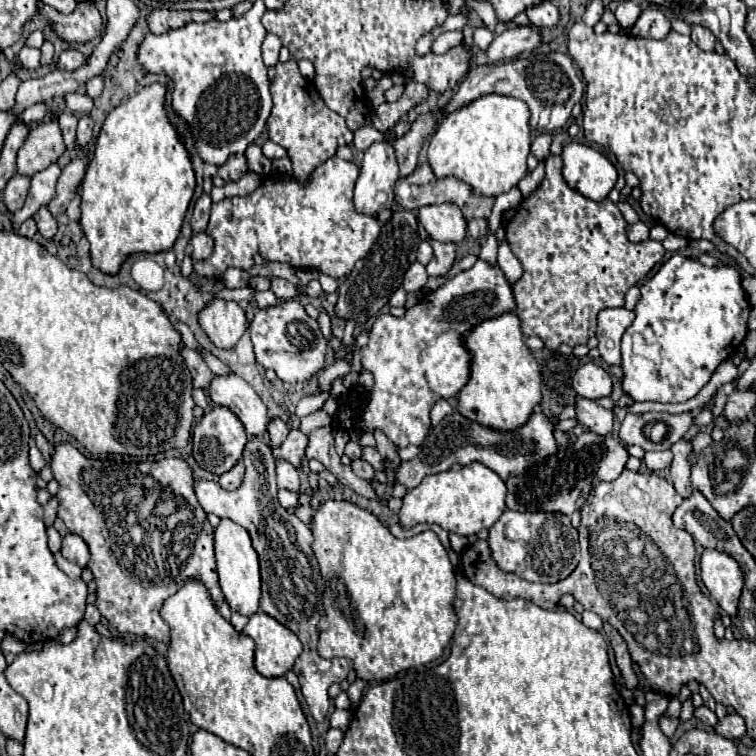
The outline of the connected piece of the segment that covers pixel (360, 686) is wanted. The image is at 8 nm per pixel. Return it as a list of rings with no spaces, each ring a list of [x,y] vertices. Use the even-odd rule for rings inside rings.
[[[355,680],[349,690],[347,690],[347,696],[351,700],[351,710],[355,710],[359,706],[359,700],[363,696],[363,690],[365,690],[365,680]]]

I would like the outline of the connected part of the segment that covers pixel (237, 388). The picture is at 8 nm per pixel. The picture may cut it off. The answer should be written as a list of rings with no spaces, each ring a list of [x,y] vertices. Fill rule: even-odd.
[[[237,374],[217,376],[209,386],[209,398],[219,406],[227,406],[243,422],[249,436],[259,438],[265,434],[269,420],[267,406]]]

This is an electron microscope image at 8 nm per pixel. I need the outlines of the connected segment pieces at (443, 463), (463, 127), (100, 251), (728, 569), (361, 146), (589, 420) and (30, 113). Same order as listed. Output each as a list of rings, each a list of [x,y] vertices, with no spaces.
[[[537,410],[525,426],[513,432],[497,432],[485,428],[455,412],[443,418],[443,422],[431,430],[431,434],[421,446],[421,452],[413,460],[401,462],[397,466],[393,478],[397,484],[403,484],[405,488],[415,488],[425,476],[445,472],[451,468],[451,464],[465,466],[471,462],[481,462],[505,480],[509,474],[521,474],[555,452],[557,452],[557,442],[553,438],[553,422],[549,422],[549,418],[541,410]]]
[[[489,94],[455,110],[439,124],[429,142],[427,158],[437,178],[455,176],[469,184],[475,194],[499,196],[517,186],[527,174],[529,148],[531,128],[527,104],[517,98]]]
[[[151,84],[109,112],[105,118],[87,174],[81,182],[81,228],[91,244],[91,262],[103,274],[115,276],[129,254],[169,250],[179,232],[195,190],[189,152],[165,114],[165,86]]]
[[[703,550],[701,580],[717,604],[731,616],[737,616],[737,602],[743,590],[743,570],[739,564],[717,550]]]
[[[361,126],[359,130],[353,132],[353,146],[361,152],[365,152],[371,144],[381,142],[381,140],[385,140],[385,136],[383,132],[375,130],[375,126]]]
[[[577,398],[577,422],[581,426],[585,426],[587,430],[599,434],[599,436],[607,436],[611,432],[613,426],[613,412],[599,406],[593,400],[587,398]]]
[[[39,102],[39,104],[27,108],[27,110],[21,114],[21,122],[27,124],[27,126],[33,126],[33,124],[37,124],[37,122],[43,120],[45,112],[47,112],[47,106],[45,106],[43,102]]]

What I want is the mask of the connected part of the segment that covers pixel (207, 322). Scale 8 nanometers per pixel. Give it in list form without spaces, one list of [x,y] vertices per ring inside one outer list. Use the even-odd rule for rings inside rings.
[[[213,298],[197,314],[197,320],[217,348],[233,348],[247,330],[245,312],[235,300]]]

